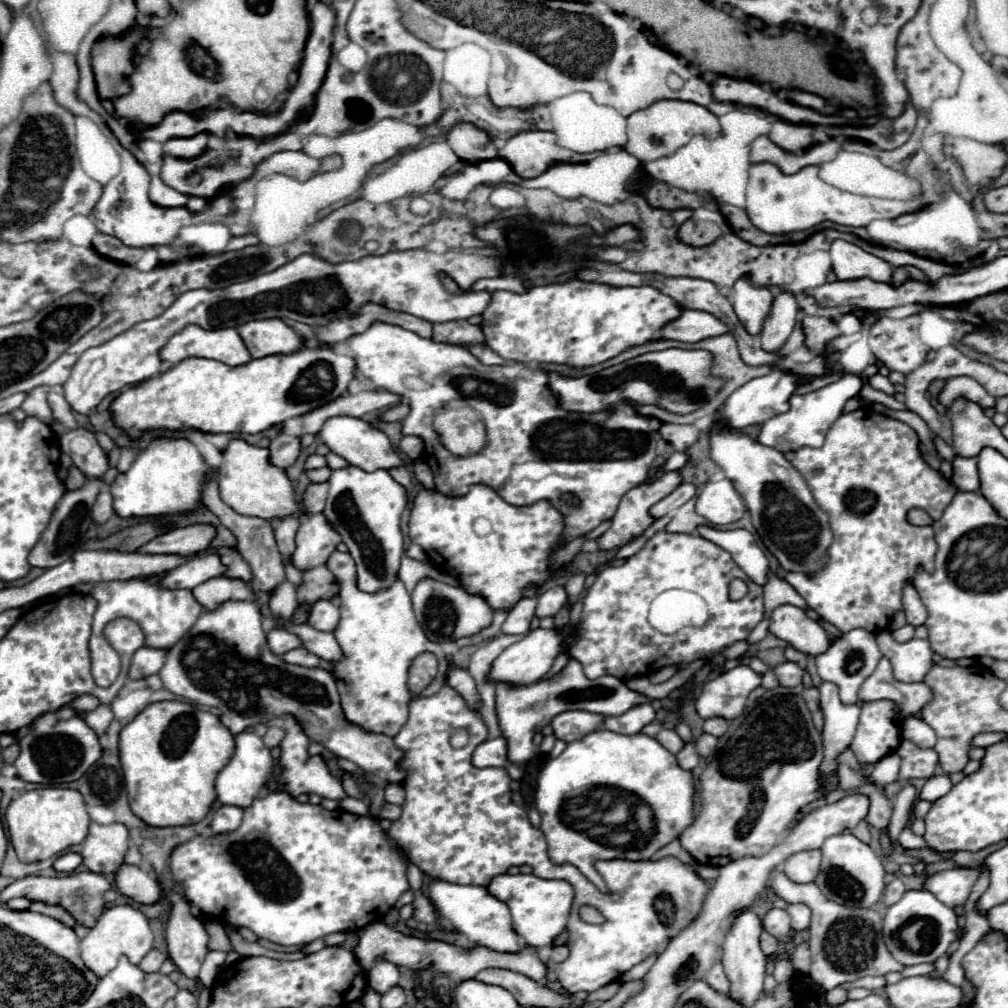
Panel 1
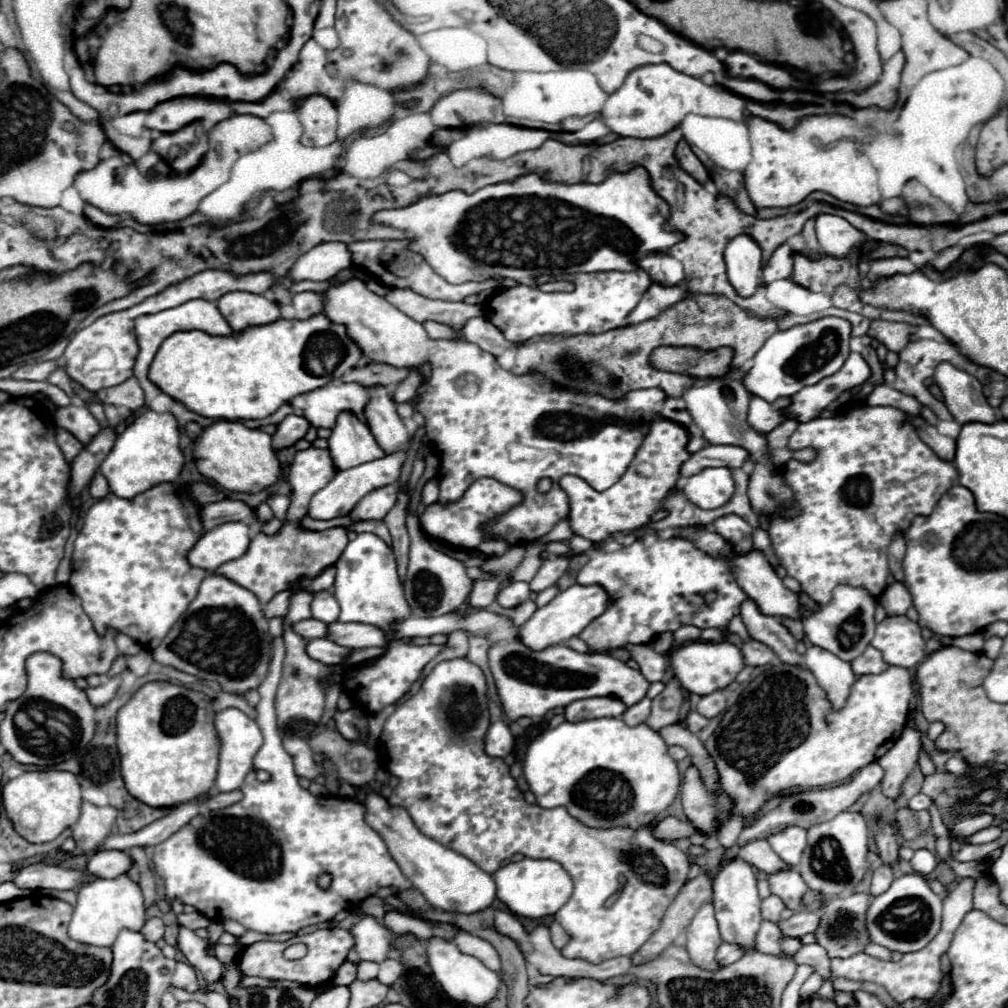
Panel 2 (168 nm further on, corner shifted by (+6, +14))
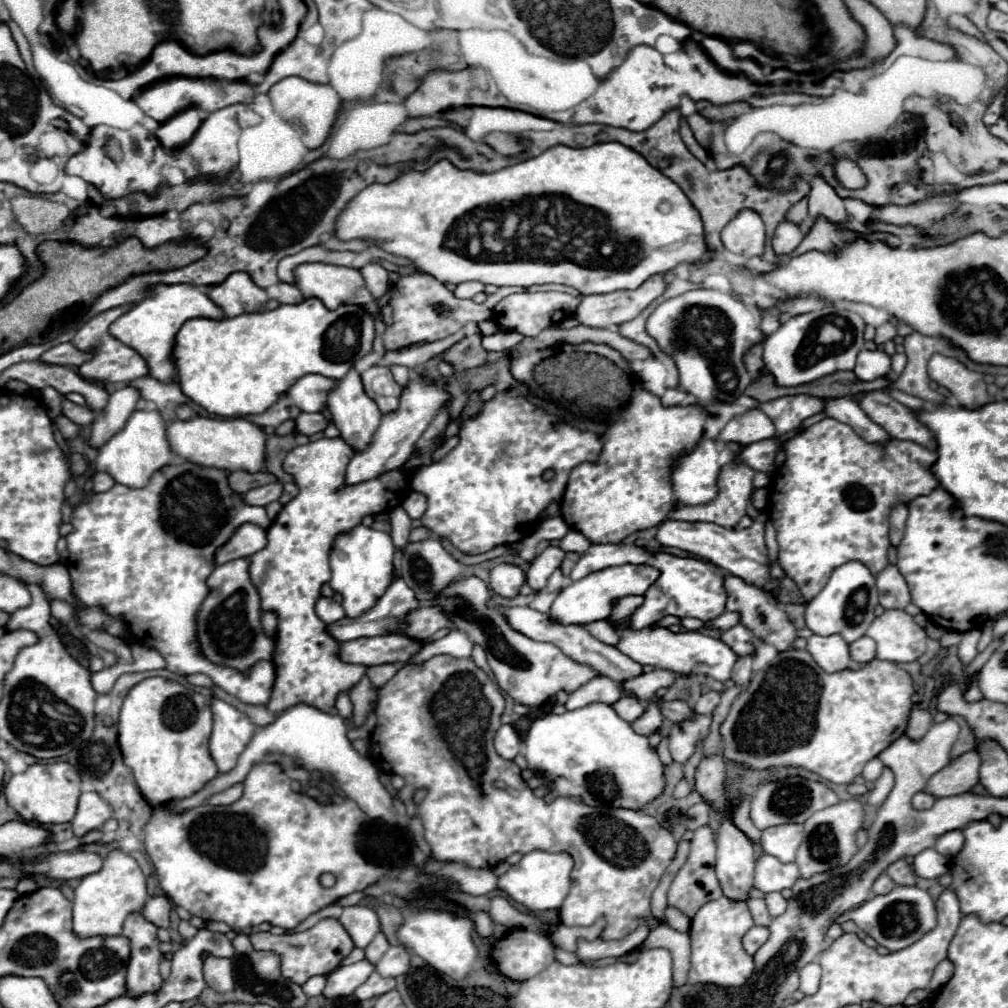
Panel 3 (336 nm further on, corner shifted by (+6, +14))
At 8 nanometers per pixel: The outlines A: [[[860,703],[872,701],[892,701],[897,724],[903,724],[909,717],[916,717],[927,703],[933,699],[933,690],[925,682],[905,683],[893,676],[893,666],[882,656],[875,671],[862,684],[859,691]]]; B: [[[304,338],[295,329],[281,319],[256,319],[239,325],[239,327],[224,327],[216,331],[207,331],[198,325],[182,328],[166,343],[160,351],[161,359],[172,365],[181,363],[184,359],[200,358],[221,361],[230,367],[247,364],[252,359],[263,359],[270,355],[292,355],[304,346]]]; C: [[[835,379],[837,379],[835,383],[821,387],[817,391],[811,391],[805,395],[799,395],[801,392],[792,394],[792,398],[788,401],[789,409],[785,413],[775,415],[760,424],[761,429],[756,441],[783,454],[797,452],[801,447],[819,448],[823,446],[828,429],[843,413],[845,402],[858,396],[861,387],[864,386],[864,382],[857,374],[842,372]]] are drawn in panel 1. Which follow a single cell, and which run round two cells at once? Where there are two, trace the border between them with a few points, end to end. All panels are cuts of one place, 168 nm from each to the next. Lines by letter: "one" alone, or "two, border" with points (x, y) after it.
A: one
B: two, border (236, 328), (244, 343), (252, 358)
C: one

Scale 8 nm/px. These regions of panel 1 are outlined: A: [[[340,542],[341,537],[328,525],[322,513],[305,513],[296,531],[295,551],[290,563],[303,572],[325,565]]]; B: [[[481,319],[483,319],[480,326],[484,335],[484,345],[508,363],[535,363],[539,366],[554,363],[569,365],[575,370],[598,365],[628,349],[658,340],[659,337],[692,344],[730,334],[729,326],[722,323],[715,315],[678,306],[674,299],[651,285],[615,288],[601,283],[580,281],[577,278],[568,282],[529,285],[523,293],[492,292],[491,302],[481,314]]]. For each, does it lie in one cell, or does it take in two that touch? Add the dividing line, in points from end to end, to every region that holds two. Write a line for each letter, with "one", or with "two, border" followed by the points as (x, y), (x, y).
A: one
B: two, border (685, 308), (676, 318), (671, 319), (660, 329), (659, 336)

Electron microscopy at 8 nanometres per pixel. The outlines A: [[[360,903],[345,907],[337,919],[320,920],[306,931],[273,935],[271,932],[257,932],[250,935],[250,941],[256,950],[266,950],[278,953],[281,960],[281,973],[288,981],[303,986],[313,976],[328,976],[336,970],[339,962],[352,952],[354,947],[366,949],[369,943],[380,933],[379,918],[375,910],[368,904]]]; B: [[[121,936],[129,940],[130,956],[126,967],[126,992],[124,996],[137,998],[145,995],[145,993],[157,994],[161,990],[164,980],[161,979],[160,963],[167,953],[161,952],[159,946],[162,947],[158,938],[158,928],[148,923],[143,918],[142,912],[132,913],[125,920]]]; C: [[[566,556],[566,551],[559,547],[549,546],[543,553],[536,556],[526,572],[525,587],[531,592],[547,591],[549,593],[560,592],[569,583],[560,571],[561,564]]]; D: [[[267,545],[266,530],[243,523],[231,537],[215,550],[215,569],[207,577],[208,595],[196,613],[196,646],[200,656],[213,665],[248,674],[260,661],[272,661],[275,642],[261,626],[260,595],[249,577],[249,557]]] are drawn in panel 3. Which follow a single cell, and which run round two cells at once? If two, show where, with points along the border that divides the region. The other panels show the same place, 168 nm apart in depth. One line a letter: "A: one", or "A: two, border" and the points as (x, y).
A: two, border (339, 920), (339, 923), (350, 936), (354, 946)
B: one
C: two, border (559, 569), (557, 568), (550, 575), (544, 589)
D: two, border (248, 558), (243, 557), (229, 560), (215, 566)

